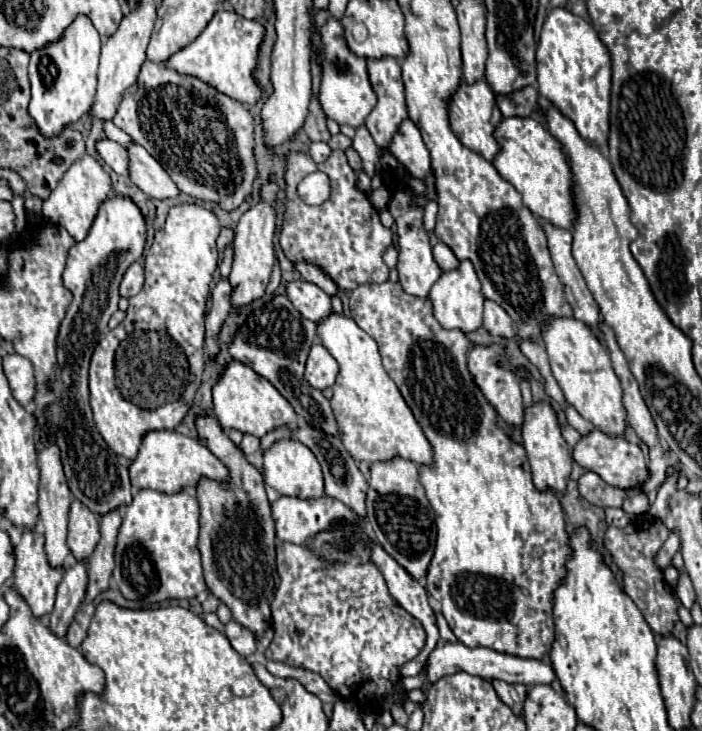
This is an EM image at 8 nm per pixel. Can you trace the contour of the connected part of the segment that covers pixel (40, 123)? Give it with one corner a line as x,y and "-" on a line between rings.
85,15
77,17
65,39
61,43
51,43
45,51
33,51
29,63
29,81
31,81
31,103
29,115
33,117
37,131
47,137
59,137
65,127
77,123
93,105
93,95
97,87
97,65
99,65
101,39

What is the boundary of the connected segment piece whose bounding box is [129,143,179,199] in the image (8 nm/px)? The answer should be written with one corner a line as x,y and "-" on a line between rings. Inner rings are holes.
133,145
129,149
129,171
131,181
153,199
171,199
179,195
177,185
169,177
169,173
161,167
161,163
151,157
141,145

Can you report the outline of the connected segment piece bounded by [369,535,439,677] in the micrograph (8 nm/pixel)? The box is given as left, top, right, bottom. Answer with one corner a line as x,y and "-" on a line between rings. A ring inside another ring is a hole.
369,535
369,549
371,549
371,557
369,557
369,559
377,565
377,569
379,569
381,575
385,577
391,597
393,597
407,613
411,613
415,619
419,619
419,621
423,623
425,631
427,631
427,641
425,641
423,651
421,651
413,661
409,661
409,663
405,663
405,665
401,667
401,675
403,675
403,677
407,677
407,675
409,675
409,677
415,677
415,675
419,675
421,667
425,665
425,659
429,657
429,651
433,651
433,647
435,647
437,641
439,641
439,631
437,631
437,625
435,625
435,613
433,613
433,609
431,609
429,603
427,603
427,593
425,593
425,589
423,589
393,557
389,557
389,555
383,551
383,547
381,547
379,543
375,543
375,539
373,539
371,535

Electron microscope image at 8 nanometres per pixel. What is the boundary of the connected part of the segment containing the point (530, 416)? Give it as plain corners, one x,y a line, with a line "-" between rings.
535,403
533,407
525,409
525,423
523,423
523,433
521,435
523,435
523,447
525,447
529,463
531,463
535,487
539,491
551,489
557,497
563,497
563,493
567,489
569,475
571,475
573,459
571,459
569,445
561,437
561,429
559,429
555,411
545,403

